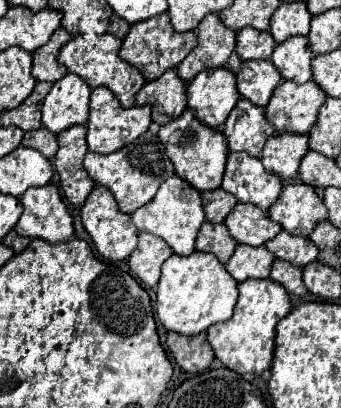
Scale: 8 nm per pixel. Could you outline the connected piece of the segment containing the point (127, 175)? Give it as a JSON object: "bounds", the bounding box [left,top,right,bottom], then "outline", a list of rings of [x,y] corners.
{"bounds":[83,132,175,214],"outline":[[[145,132],[143,136],[139,136],[137,140],[133,140],[131,144],[123,146],[121,150],[117,150],[113,154],[87,152],[87,156],[83,160],[83,168],[87,170],[91,180],[95,180],[101,186],[107,186],[113,192],[113,196],[119,204],[119,210],[125,214],[133,214],[139,206],[151,202],[153,196],[157,194],[157,188],[169,176],[175,174],[173,164],[165,154],[165,146],[151,132]]]}

